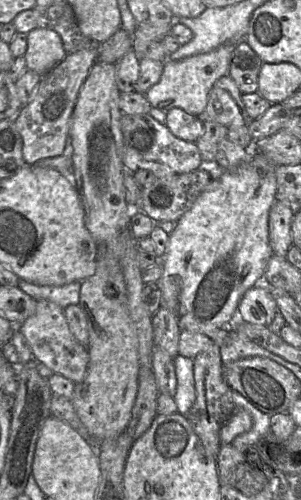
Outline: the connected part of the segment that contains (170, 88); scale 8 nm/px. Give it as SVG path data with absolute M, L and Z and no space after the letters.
M225 44L213 51L193 55L182 60L167 60L160 81L152 86L145 94L152 107L168 112L172 108L181 108L187 113L201 117L206 109L209 94L214 83L222 76L228 75L232 54L236 44Z

